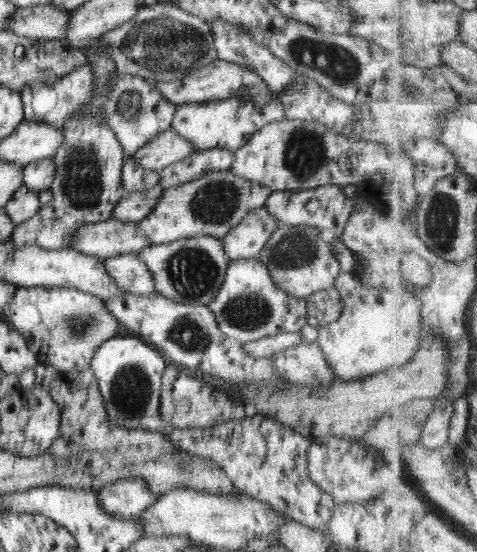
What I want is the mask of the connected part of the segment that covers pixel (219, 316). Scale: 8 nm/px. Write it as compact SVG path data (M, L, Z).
M257 257L248 260L234 260L229 266L216 296L207 307L214 313L219 329L224 326L236 328L236 338L240 344L248 342L250 332L252 340L280 333L295 333L307 323L306 298L293 297L289 292L283 291L268 274L268 268Z

